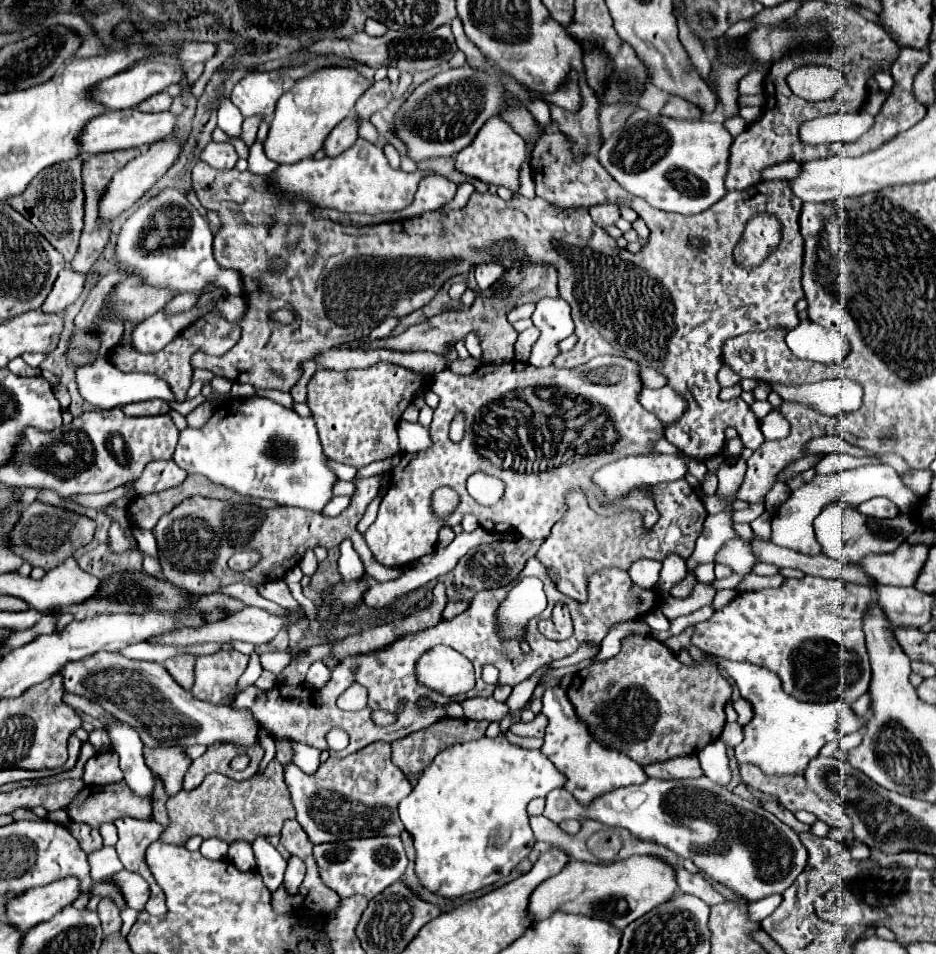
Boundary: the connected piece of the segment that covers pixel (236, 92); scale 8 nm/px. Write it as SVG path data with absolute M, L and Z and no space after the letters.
M258 71L248 73L234 85L230 101L240 109L244 117L258 115L262 121L270 121L280 95L282 81L274 81L270 73Z

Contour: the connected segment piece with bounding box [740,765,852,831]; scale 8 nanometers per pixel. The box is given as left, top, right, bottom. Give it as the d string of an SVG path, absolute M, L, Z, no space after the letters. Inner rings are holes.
M744 765L744 767L740 767L740 777L742 777L744 785L774 797L782 807L786 807L792 813L800 811L800 809L806 809L830 827L838 827L838 829L844 829L844 831L852 829L852 821L846 817L844 809L842 807L834 809L834 807L830 807L830 803L826 803L828 802L826 799L818 799L806 787L802 775L768 777L758 767Z

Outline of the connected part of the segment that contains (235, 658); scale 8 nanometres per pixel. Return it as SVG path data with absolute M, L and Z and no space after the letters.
M218 651L196 659L196 681L192 693L196 699L210 703L226 703L234 695L236 679L248 667L250 657L238 651Z

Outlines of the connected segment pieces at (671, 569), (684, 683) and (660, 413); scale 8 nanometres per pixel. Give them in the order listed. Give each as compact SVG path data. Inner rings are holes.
M670 555L664 559L662 563L662 571L660 571L660 579L656 583L656 591L658 595L666 595L674 583L682 581L686 577L686 561L678 555Z
M628 635L622 639L622 649L606 663L590 665L576 675L568 687L568 699L576 707L582 721L588 723L592 735L606 747L614 747L630 755L640 765L668 761L682 755L692 755L720 737L724 729L724 705L732 695L732 685L720 675L714 663L684 665L678 657L652 635Z
M660 387L660 389L642 389L638 395L638 401L644 409L654 413L664 425L674 423L682 413L684 413L684 399L676 395L670 387Z

